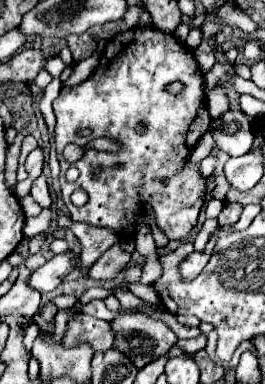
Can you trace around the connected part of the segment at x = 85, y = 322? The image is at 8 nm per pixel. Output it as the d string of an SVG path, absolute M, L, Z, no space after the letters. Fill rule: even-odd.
M74 314L68 324L68 332L62 338L66 346L74 346L80 342L90 342L94 350L108 350L114 344L114 330L110 322L98 320L88 314Z

